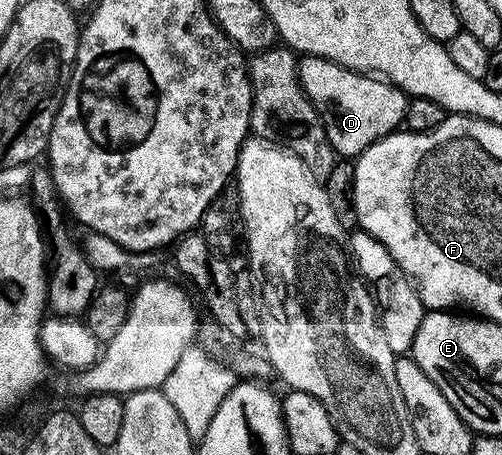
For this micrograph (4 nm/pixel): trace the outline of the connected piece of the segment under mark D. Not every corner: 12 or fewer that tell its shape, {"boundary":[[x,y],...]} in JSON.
{"boundary":[[325,60],[298,79],[335,155],[363,154],[405,123],[393,82]]}

